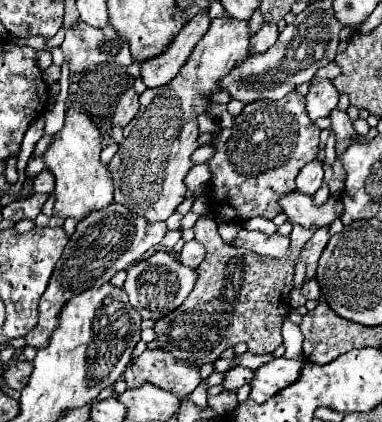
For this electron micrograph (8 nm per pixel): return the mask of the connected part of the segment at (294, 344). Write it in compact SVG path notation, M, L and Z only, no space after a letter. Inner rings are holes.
M289 313L283 321L283 345L285 345L285 357L289 359L303 359L303 335L299 331L299 325L293 325L289 319Z

